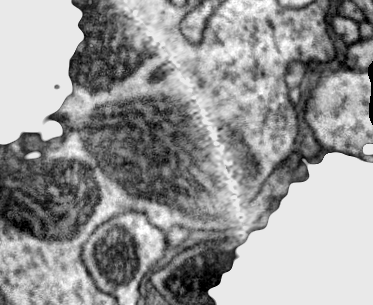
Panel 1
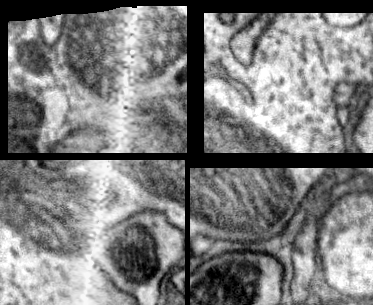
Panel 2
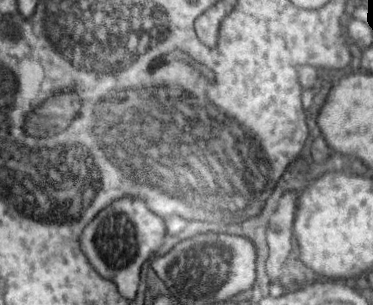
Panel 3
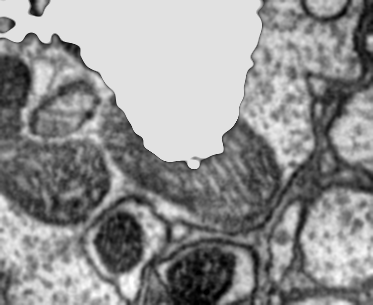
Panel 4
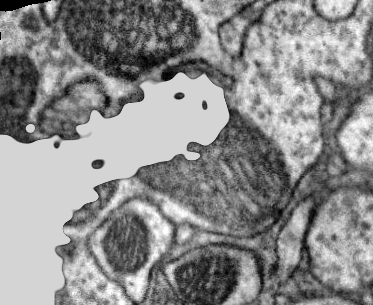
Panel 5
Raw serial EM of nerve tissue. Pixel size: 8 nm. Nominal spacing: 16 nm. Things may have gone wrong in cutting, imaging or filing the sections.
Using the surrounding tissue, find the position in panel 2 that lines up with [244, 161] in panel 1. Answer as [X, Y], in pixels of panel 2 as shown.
[280, 182]

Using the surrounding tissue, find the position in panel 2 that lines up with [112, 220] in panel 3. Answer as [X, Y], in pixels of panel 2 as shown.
[131, 234]

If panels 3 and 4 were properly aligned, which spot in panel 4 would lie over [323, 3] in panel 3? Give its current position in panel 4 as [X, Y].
[338, 15]

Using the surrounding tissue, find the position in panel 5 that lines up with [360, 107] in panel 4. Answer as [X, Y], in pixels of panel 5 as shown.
[368, 109]

